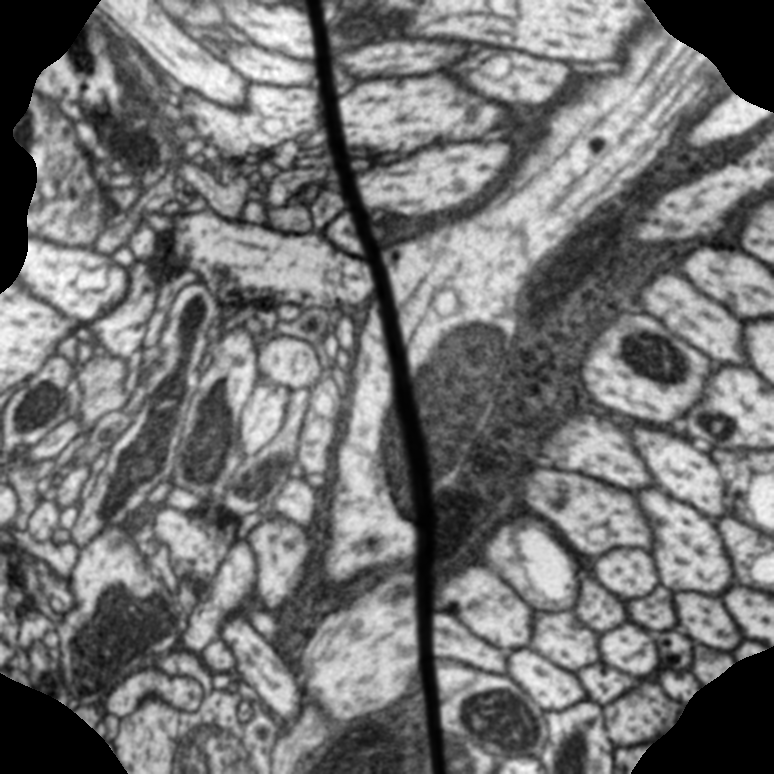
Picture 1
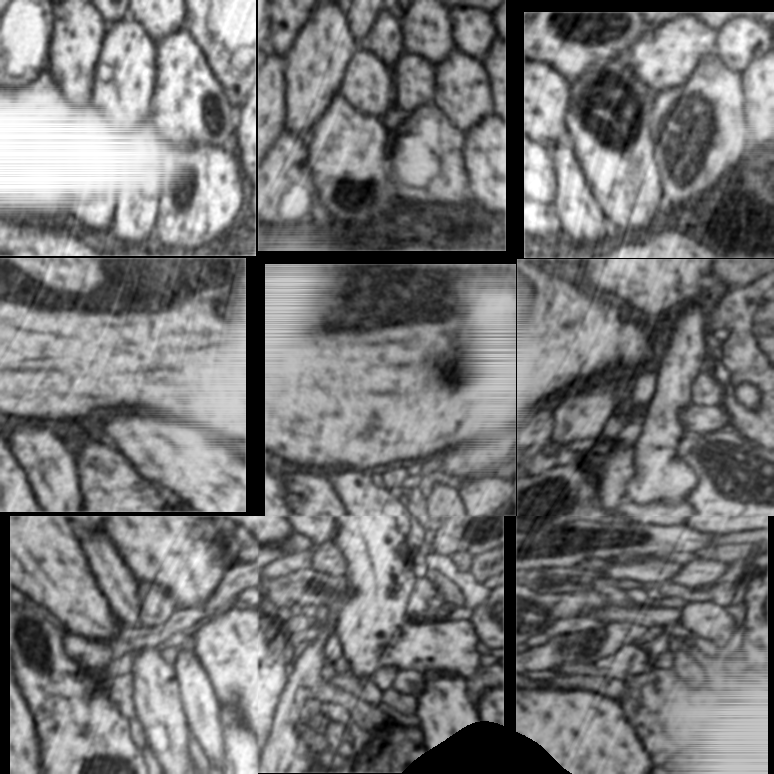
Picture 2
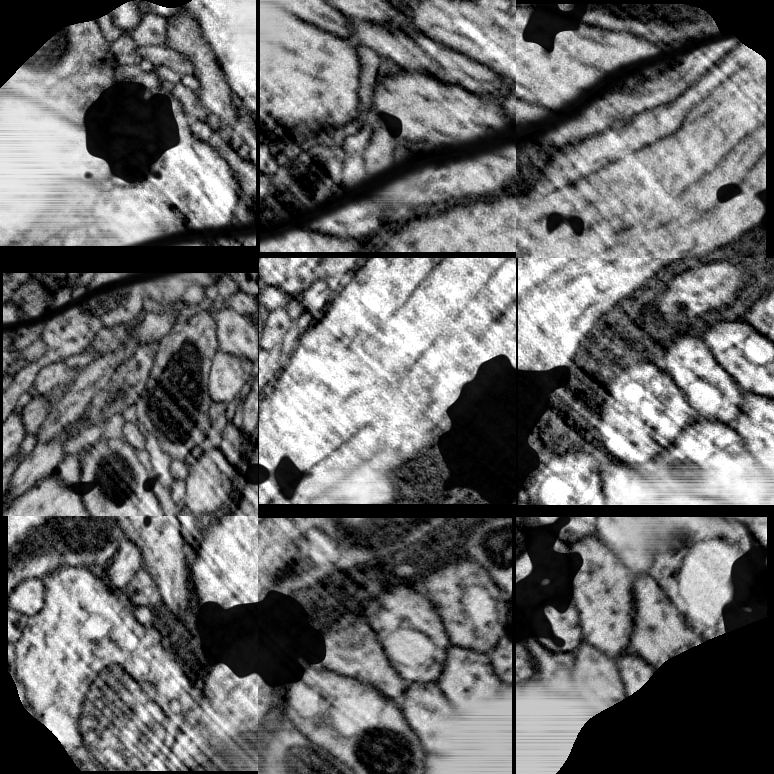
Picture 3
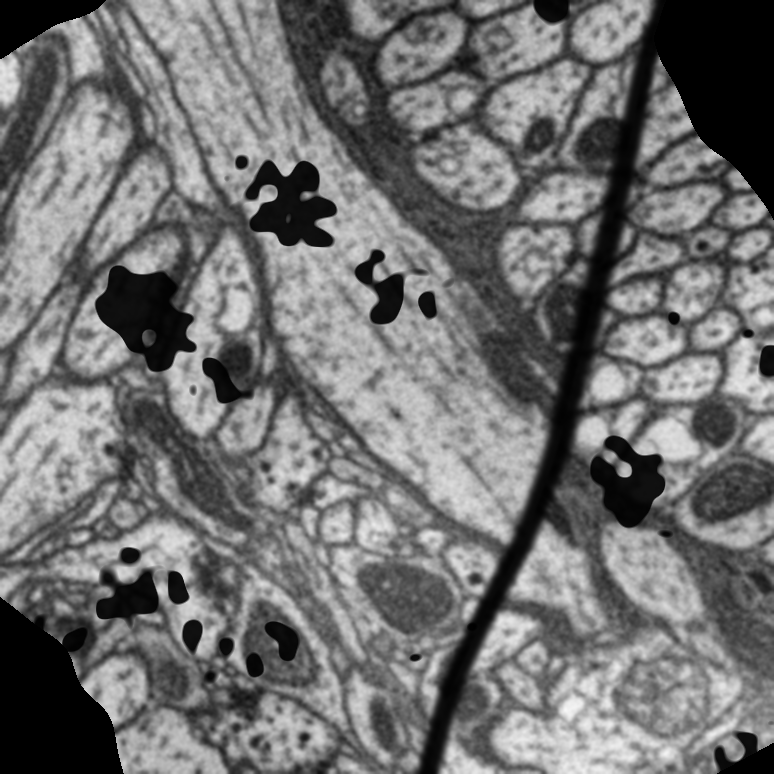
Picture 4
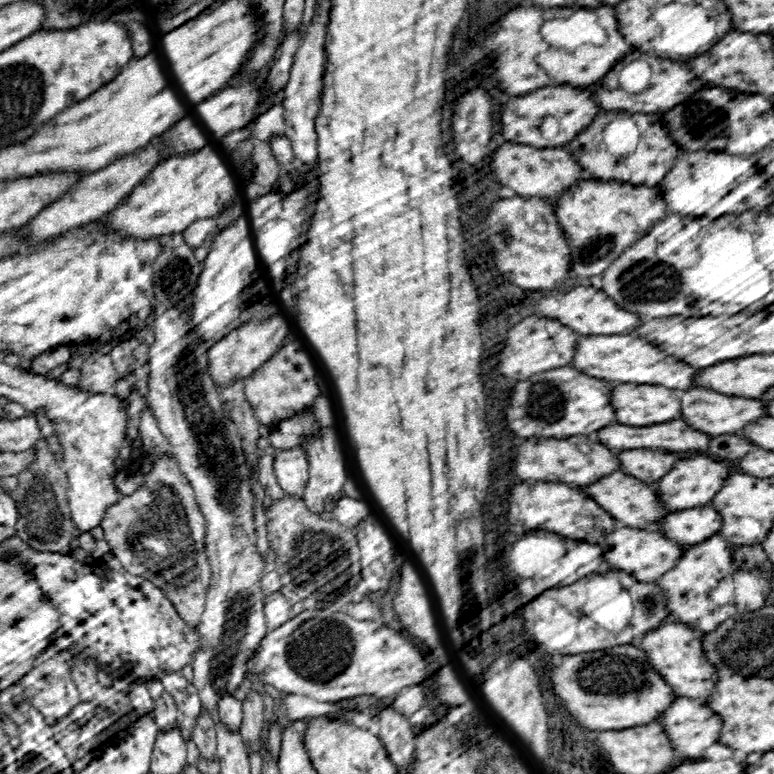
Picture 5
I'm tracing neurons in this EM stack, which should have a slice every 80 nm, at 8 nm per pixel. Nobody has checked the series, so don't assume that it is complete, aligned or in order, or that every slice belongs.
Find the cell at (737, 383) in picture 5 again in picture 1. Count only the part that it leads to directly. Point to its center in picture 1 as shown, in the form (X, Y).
(772, 621)

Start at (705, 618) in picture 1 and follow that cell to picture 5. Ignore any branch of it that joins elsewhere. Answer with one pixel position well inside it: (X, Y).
(716, 415)

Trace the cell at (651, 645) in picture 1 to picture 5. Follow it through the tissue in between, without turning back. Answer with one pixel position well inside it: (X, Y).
(695, 480)

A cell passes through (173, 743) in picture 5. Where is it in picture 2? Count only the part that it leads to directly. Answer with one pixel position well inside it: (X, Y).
(712, 620)

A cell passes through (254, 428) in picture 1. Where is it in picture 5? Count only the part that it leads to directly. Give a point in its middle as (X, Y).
(327, 452)

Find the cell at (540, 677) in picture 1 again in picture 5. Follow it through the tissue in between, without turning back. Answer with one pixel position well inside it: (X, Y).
(646, 556)

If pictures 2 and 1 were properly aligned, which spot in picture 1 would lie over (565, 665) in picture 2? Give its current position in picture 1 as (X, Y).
(25, 392)

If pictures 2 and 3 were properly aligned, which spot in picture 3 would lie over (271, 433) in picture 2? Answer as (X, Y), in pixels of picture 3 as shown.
(451, 239)

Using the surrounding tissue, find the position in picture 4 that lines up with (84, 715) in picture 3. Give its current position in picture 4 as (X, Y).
(654, 736)

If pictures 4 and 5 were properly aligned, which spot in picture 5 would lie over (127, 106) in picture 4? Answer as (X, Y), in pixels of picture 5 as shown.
(287, 18)

